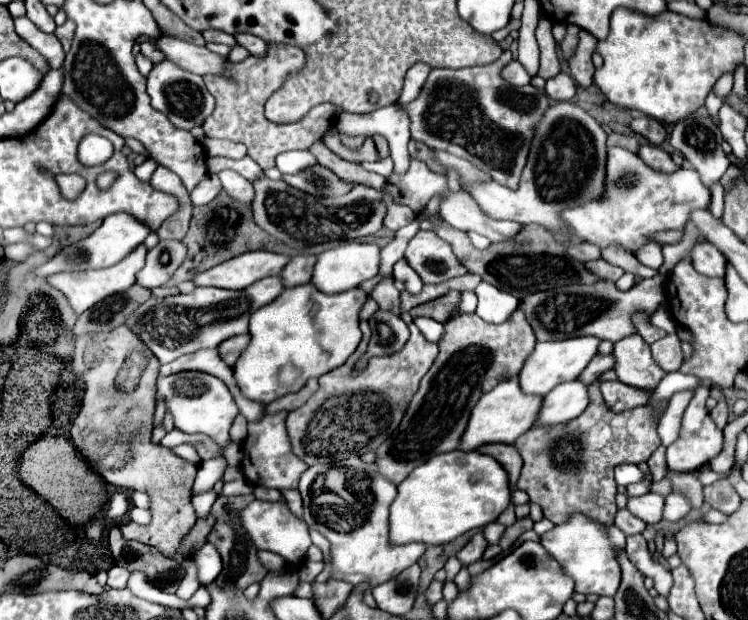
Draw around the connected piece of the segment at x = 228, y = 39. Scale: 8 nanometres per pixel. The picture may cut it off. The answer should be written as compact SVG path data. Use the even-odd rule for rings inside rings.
M206 30L202 32L204 40L206 42L218 42L218 44L226 44L226 46L236 46L236 40L232 34L226 34L226 32L220 32L220 30Z

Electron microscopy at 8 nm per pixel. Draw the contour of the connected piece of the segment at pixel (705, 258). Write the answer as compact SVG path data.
M702 242L702 244L696 244L692 248L692 264L704 276L712 276L712 278L724 278L726 276L726 264L728 262L718 252L718 248L712 246L710 242Z

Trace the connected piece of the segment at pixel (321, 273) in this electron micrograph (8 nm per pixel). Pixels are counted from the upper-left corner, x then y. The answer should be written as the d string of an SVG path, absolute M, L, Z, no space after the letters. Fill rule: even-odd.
M339 239L331 247L317 255L316 266L312 272L310 284L316 284L324 294L336 294L350 288L356 288L362 280L376 276L380 264L380 248L376 244L358 244L358 242Z

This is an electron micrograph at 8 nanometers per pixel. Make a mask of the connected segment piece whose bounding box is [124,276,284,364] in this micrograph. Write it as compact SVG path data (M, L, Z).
M280 276L262 278L256 284L244 288L242 292L222 290L222 288L194 288L194 292L190 292L190 294L176 294L176 296L166 296L166 298L158 298L158 300L156 298L146 300L144 304L140 304L140 308L136 308L136 312L132 316L128 316L128 320L124 320L124 324L128 324L128 328L132 328L132 332L136 332L136 336L140 336L140 340L144 340L144 344L152 350L152 354L158 356L160 364L166 364L188 352L196 352L202 348L216 348L226 338L232 338L236 334L246 334L250 314L256 312L258 308L270 304L274 298L280 296L282 290L284 290L284 286L280 282Z

